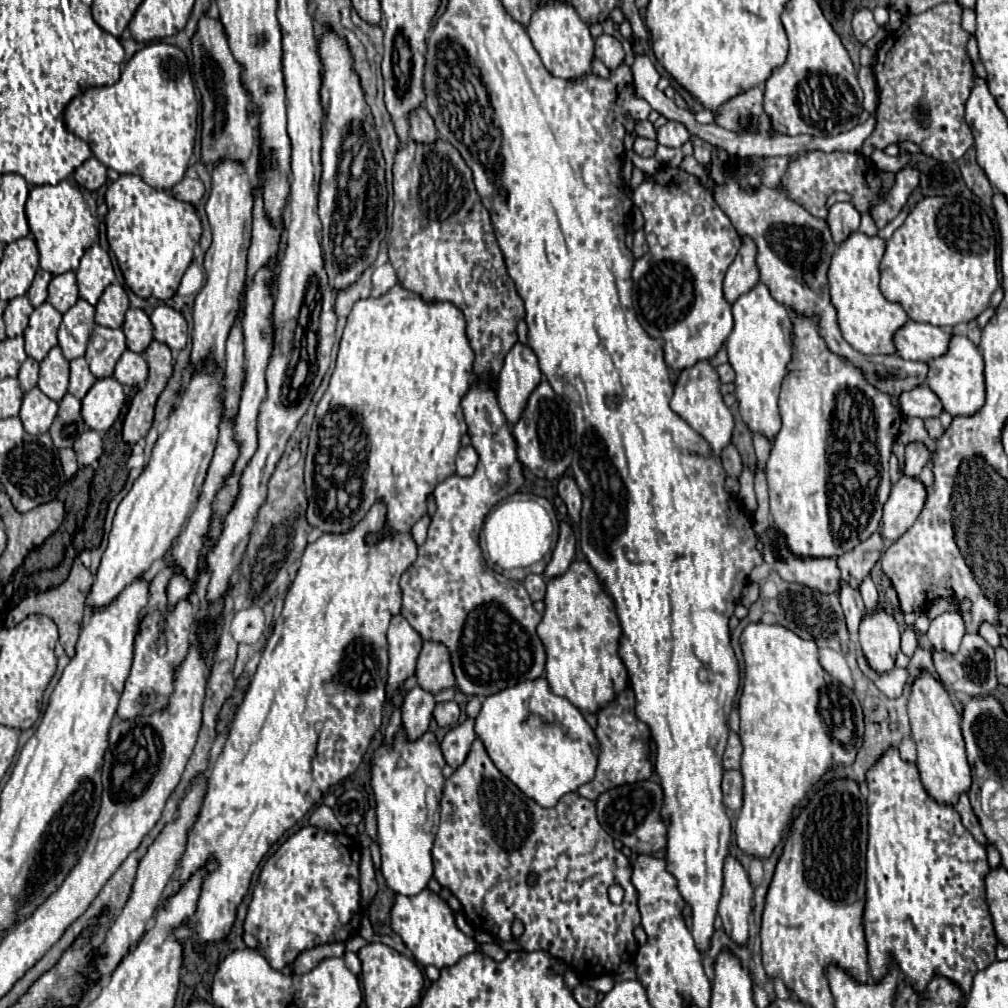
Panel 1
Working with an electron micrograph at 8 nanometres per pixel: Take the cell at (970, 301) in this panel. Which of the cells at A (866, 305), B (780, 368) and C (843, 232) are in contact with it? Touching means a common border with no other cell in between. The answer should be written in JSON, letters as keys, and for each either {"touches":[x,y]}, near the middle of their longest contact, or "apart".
{"A":{"touches":[881,291]},"B":"apart","C":"apart"}

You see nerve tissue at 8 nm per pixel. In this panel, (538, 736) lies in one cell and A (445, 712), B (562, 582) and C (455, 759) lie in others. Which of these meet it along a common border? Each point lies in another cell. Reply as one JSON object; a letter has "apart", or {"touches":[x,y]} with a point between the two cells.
{"A":"apart","B":{"touches":[561,695]},"C":{"touches":[473,728]}}

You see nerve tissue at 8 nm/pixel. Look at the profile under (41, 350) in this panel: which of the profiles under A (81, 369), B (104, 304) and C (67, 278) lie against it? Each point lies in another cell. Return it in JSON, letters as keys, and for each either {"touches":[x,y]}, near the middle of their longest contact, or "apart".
{"A":"apart","B":"apart","C":{"touches":[54,307]}}

